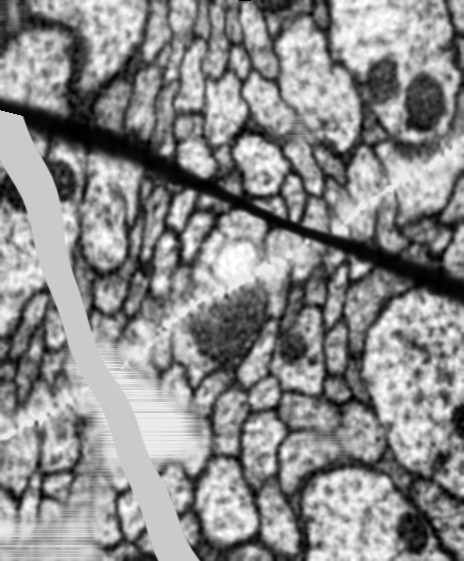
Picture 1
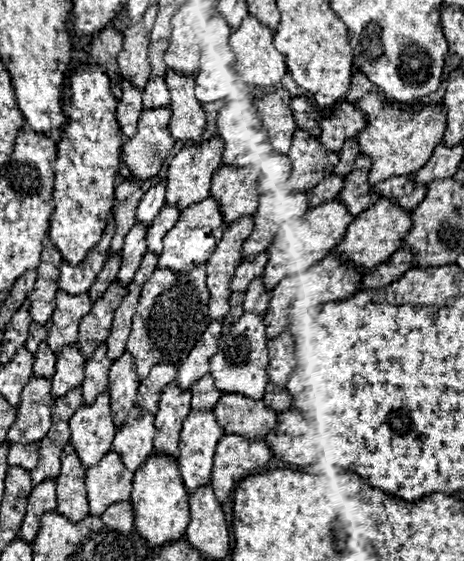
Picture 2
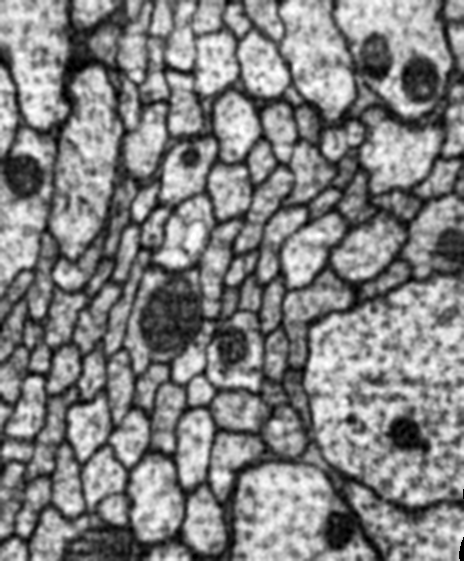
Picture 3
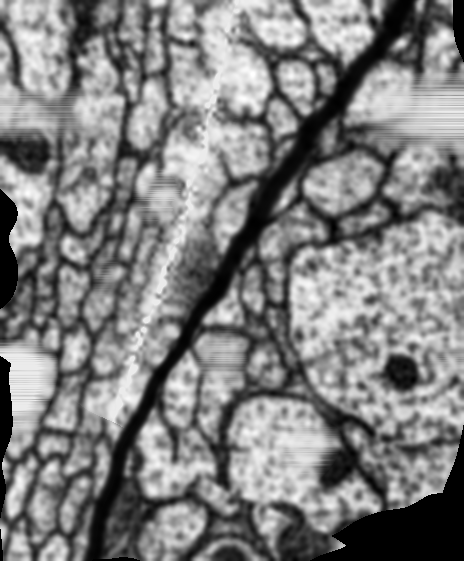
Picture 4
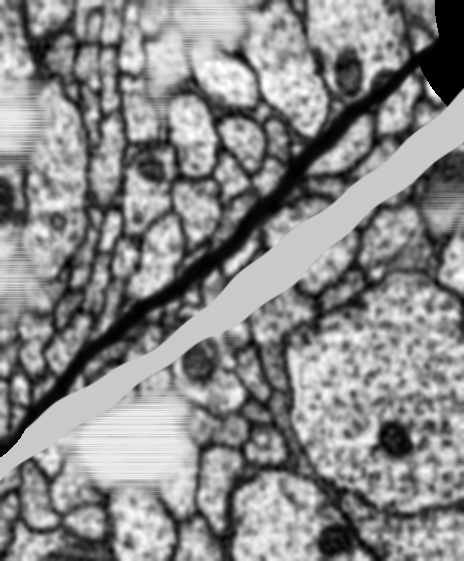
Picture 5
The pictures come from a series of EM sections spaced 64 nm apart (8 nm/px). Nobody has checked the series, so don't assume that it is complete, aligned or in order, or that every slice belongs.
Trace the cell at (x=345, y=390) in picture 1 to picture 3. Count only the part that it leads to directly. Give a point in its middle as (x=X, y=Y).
(x=272, y=394)

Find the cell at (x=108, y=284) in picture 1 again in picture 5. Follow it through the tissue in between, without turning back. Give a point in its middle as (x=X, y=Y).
(x=41, y=297)

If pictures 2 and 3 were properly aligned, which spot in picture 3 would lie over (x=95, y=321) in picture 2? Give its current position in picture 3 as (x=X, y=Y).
(x=92, y=313)

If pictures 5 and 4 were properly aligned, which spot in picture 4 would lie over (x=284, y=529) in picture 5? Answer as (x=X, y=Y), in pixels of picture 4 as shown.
(x=283, y=452)

